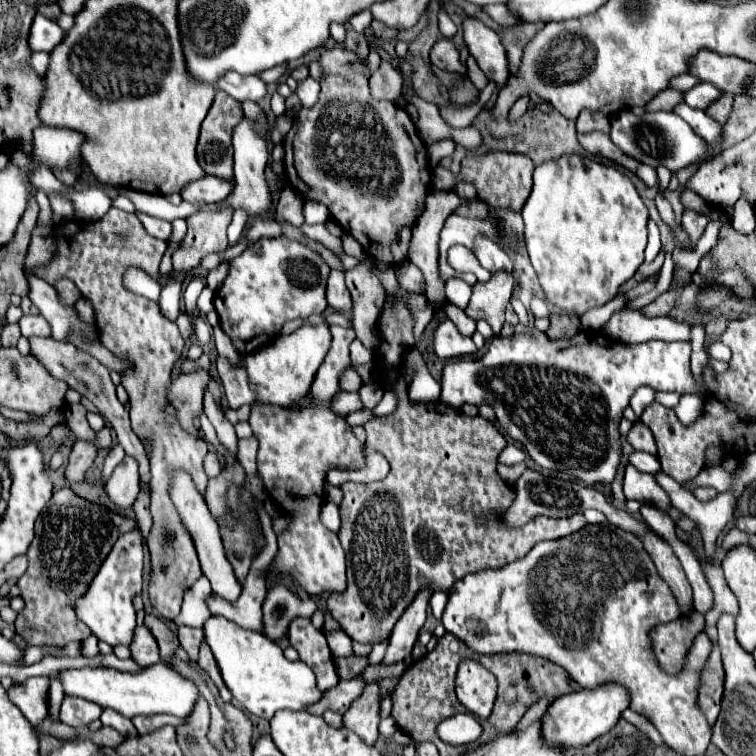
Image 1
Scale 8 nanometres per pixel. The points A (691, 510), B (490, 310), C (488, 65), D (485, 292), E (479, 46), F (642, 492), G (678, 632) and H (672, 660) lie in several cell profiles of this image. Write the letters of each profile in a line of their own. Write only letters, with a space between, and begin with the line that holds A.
A
B D
C E
F
G H

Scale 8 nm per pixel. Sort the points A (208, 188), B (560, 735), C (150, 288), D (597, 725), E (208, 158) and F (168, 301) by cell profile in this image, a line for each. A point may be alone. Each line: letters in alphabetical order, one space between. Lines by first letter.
A
B D
C
E
F

